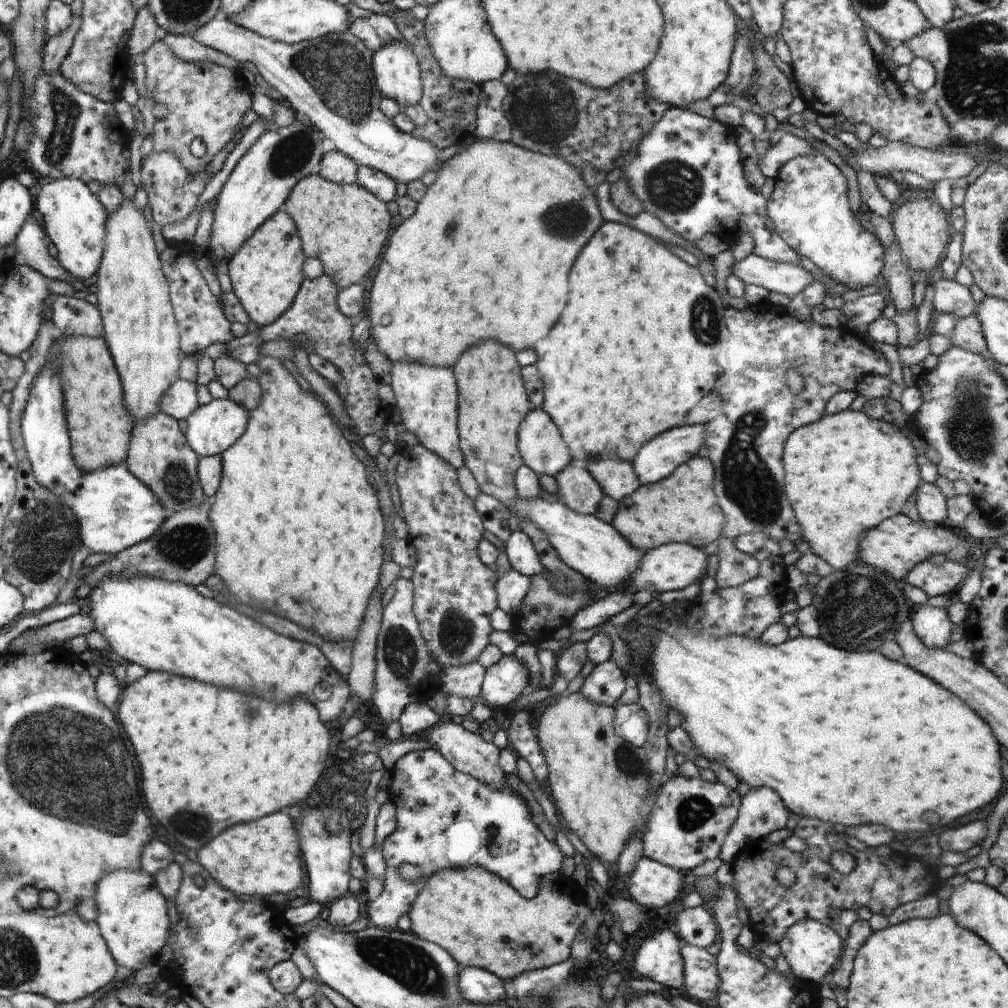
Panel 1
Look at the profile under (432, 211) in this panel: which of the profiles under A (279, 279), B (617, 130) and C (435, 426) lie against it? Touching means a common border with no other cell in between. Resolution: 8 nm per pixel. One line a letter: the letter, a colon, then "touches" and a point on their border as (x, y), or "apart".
A: apart
B: touches (556, 156)
C: touches (424, 362)

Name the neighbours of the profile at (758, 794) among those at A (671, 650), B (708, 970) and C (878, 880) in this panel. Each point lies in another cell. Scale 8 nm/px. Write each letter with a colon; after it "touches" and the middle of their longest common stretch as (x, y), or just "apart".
A: touches (777, 794)
B: apart
C: touches (745, 845)

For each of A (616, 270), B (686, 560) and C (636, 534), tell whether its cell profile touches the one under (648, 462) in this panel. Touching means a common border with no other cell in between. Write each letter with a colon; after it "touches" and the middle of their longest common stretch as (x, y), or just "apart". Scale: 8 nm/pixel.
A: touches (653, 438)
B: apart
C: touches (670, 473)

